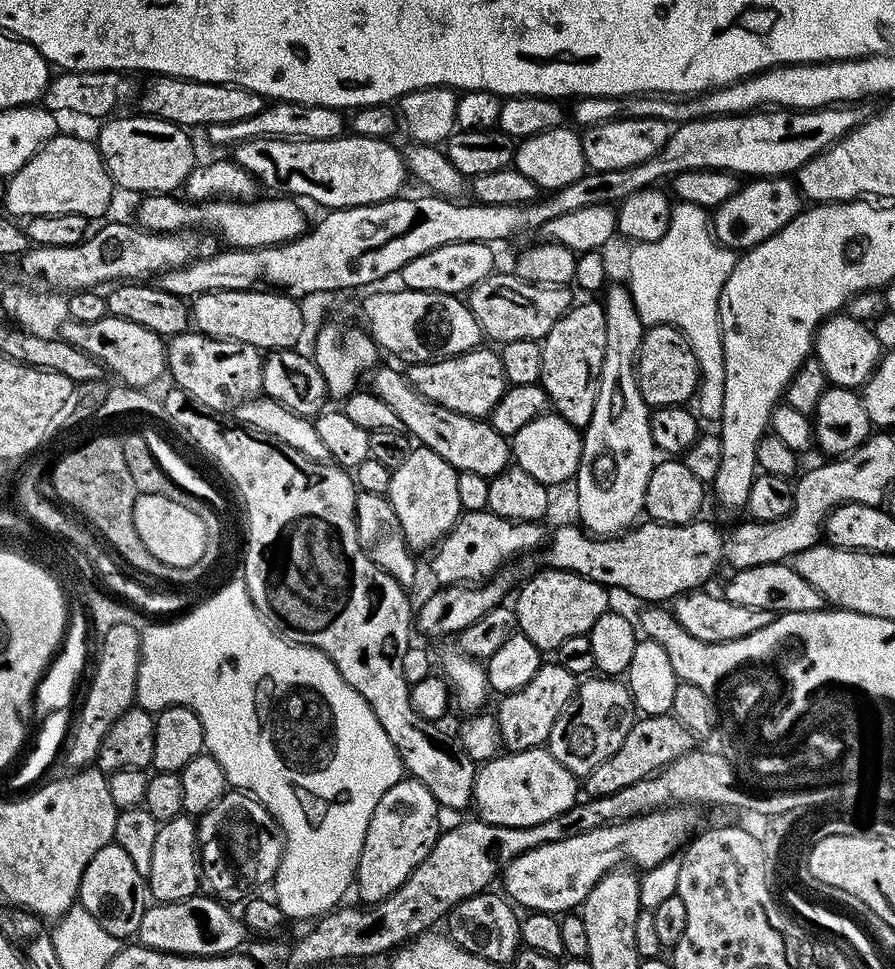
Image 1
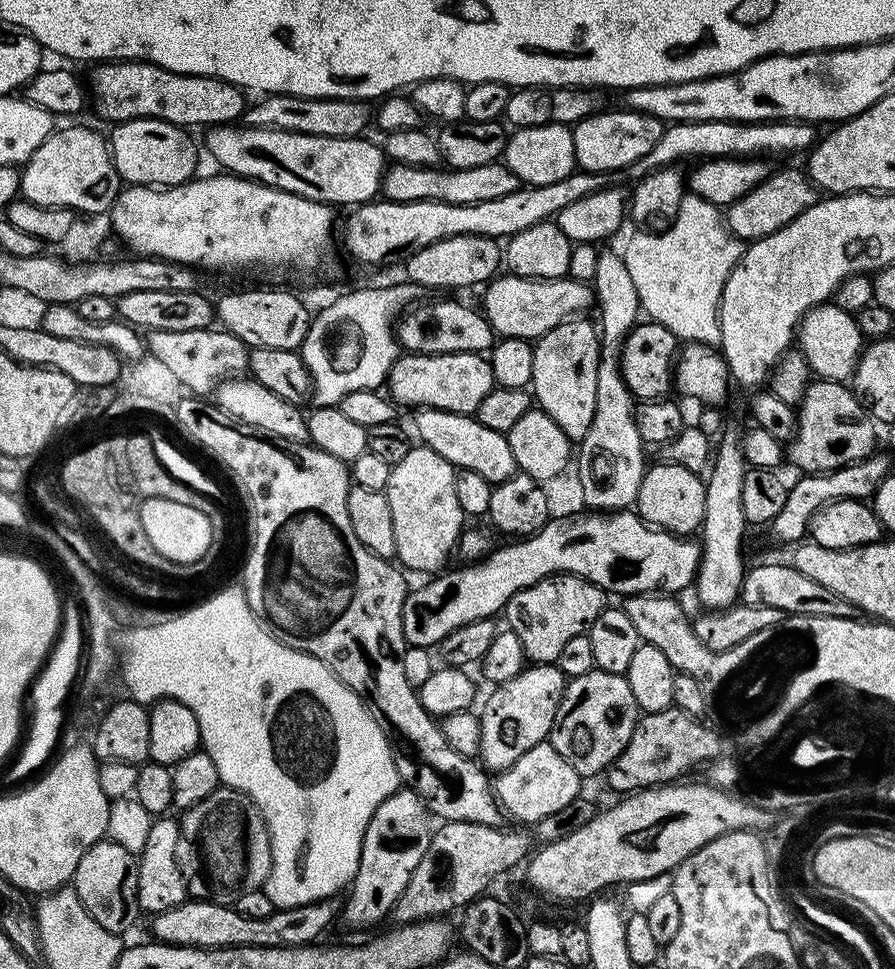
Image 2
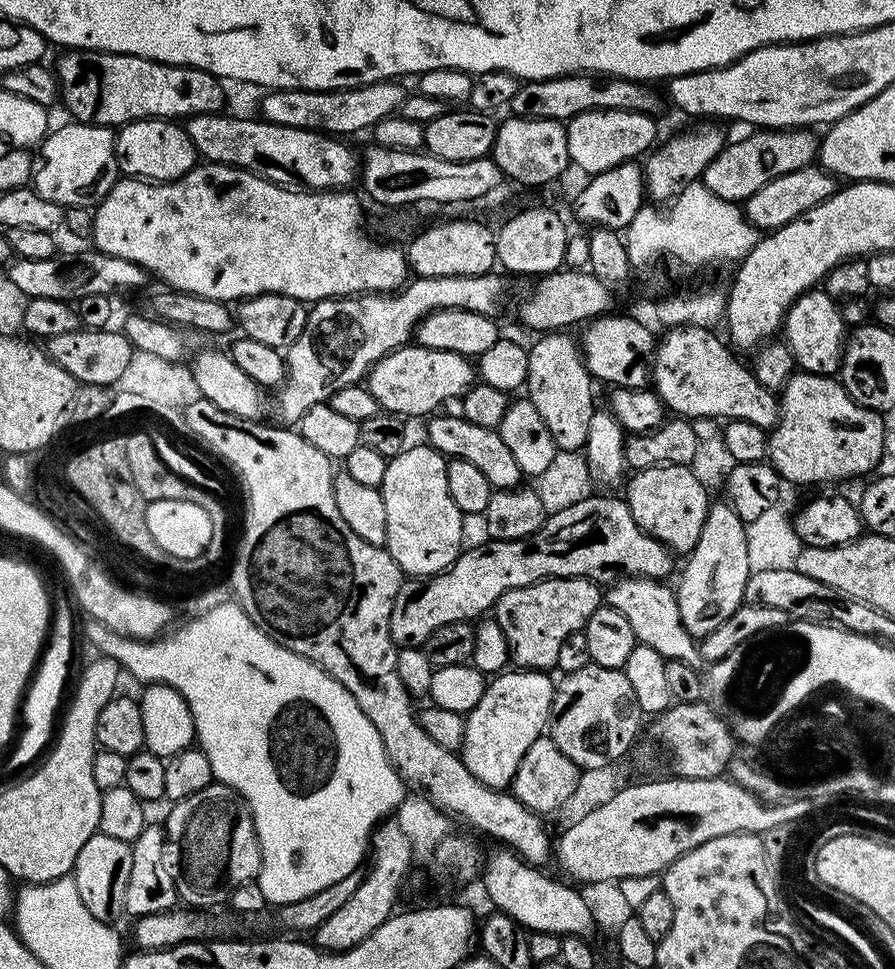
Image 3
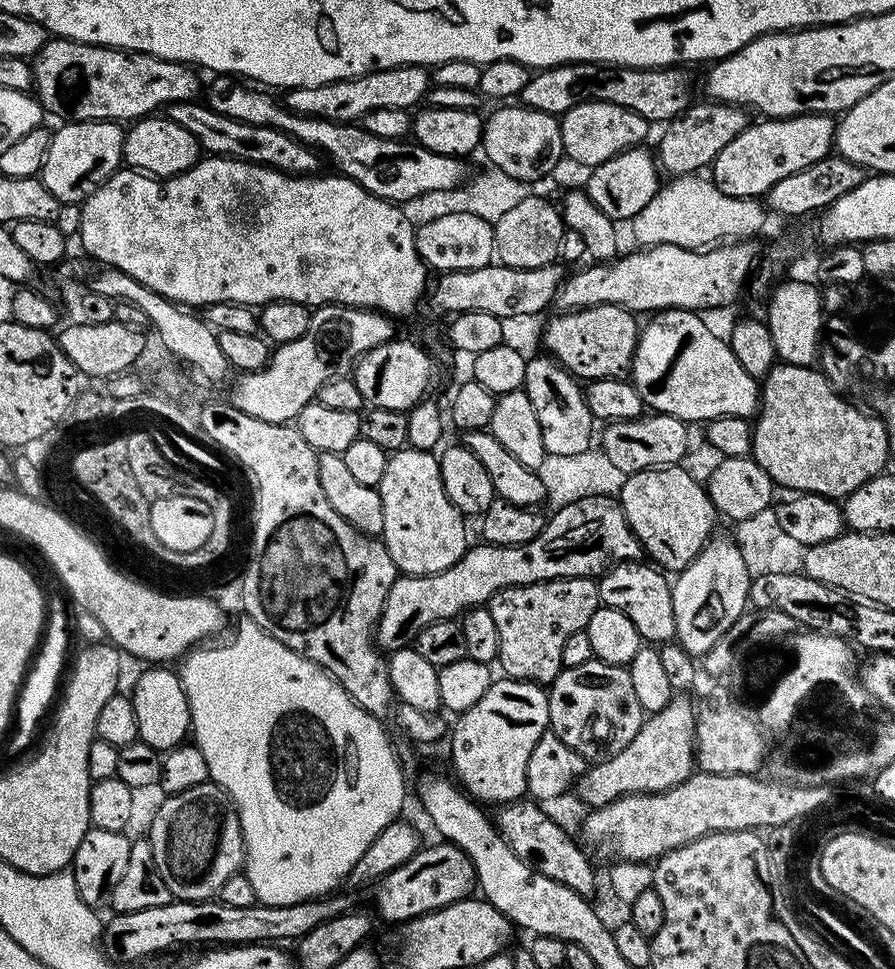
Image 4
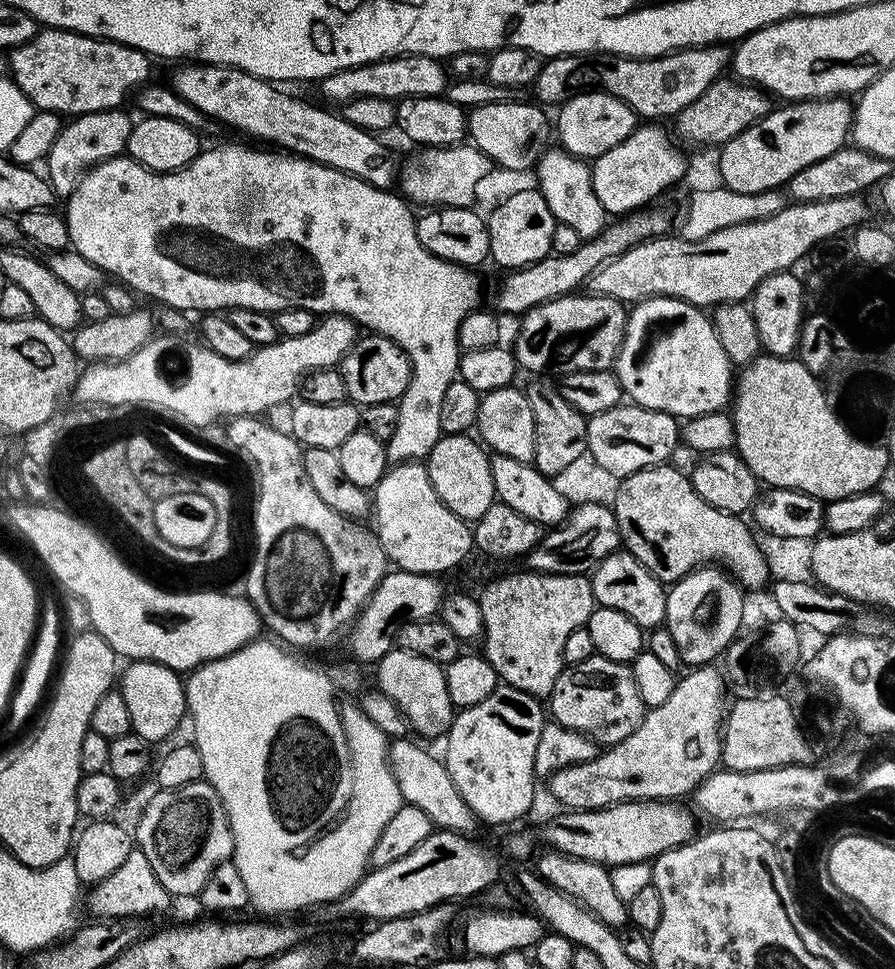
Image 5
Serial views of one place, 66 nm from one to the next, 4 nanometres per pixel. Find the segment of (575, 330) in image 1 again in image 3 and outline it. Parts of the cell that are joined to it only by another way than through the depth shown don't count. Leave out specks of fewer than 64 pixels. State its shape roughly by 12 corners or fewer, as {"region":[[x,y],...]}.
{"region":[[557,330],[528,353],[526,399],[562,452],[588,443],[594,381]]}

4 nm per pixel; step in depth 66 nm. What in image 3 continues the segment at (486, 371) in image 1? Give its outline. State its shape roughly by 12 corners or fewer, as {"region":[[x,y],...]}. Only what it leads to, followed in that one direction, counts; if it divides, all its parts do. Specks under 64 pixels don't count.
{"region":[[405,346],[370,369],[386,412],[413,418],[459,401],[474,364]]}

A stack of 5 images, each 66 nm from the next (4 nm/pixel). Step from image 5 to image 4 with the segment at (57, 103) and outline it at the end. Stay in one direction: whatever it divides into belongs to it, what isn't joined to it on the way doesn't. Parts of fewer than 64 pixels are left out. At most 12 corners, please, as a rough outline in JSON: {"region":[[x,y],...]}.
{"region":[[49,38],[31,61],[45,113],[143,120],[196,100],[195,67]]}

